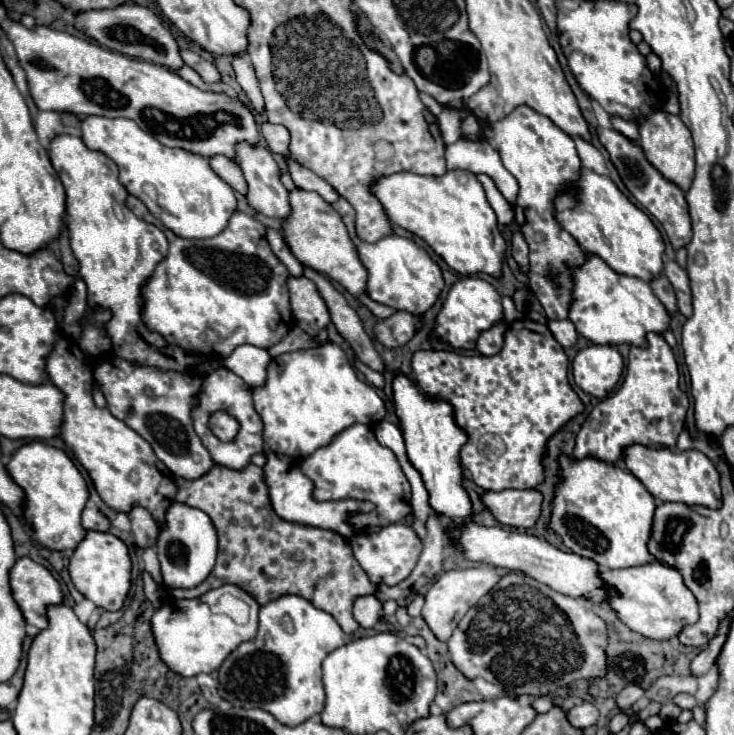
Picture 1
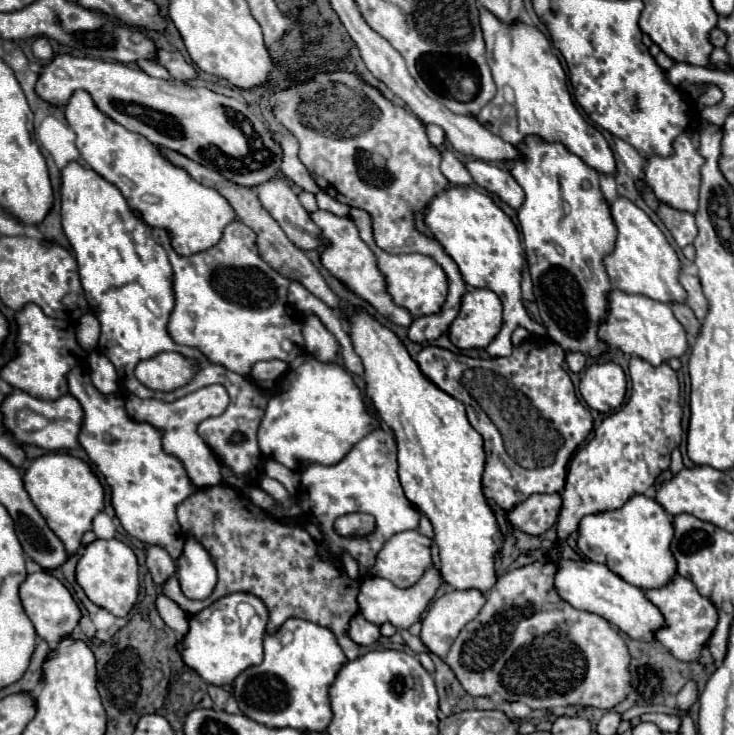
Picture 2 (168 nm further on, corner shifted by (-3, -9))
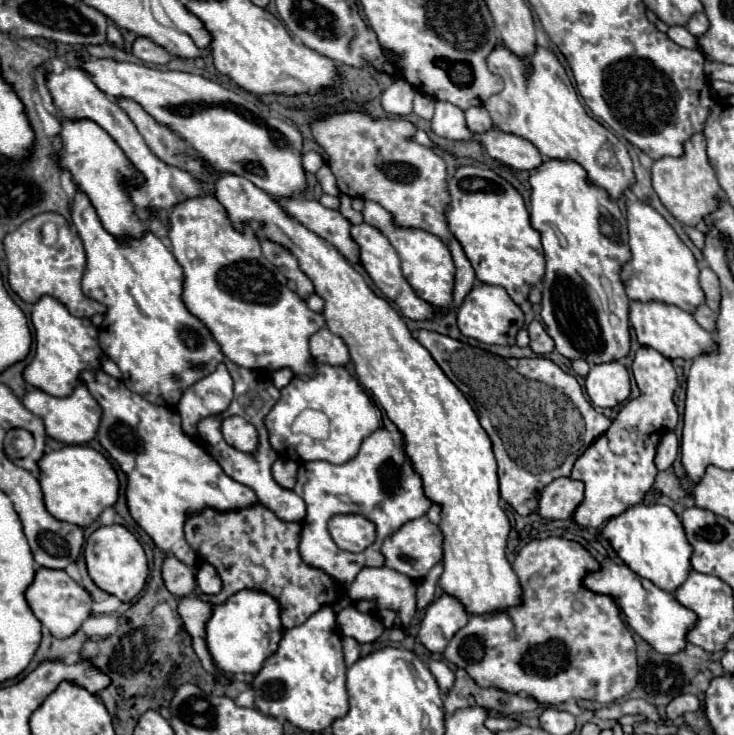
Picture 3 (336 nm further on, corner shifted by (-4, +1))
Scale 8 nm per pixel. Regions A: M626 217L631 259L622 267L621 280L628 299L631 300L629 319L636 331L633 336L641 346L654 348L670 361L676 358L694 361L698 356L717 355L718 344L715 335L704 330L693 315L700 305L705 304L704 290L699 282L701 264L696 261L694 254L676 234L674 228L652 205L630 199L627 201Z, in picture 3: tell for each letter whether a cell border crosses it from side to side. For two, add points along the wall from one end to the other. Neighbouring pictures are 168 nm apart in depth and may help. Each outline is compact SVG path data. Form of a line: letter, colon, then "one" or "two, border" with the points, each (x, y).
A: two, border (631, 301), (659, 301), (668, 303), (680, 307), (692, 315)

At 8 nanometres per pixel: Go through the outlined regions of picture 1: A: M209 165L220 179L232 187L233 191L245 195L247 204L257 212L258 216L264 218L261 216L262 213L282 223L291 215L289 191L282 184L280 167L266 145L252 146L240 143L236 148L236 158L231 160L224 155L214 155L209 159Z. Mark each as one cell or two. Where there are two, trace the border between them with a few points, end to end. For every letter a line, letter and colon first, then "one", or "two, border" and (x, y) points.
A: two, border (234, 160), (247, 183), (245, 196)

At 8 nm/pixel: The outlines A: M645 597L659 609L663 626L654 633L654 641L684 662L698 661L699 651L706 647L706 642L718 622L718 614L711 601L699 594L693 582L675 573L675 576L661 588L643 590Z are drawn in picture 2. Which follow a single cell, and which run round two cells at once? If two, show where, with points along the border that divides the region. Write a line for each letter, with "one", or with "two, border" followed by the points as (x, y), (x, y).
A: one

